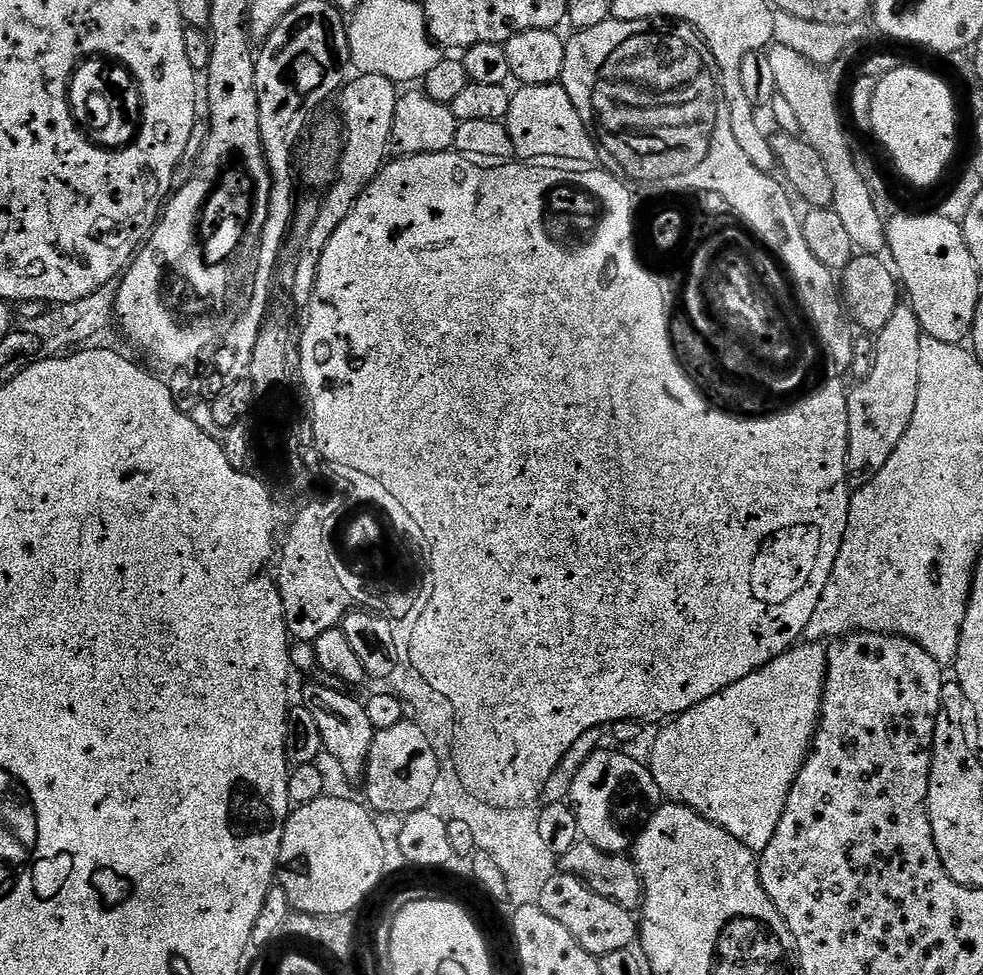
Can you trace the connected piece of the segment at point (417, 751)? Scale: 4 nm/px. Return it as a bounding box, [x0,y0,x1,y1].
[362,719,440,817]

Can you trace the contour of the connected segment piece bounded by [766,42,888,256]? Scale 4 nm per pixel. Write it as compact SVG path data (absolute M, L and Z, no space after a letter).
M772 43L767 55L776 79L777 95L782 96L793 108L798 119L800 136L818 152L826 164L827 173L834 182L834 198L831 208L836 211L850 234L850 242L857 253L880 256L888 247L888 229L885 217L880 217L881 205L876 204L870 196L866 179L859 172L858 156L852 153L848 145L848 136L844 132L833 87L827 73L808 58L804 58L793 49Z

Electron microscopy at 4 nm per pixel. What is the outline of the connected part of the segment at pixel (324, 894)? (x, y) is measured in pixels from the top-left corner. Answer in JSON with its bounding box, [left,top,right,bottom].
[278,794,386,917]

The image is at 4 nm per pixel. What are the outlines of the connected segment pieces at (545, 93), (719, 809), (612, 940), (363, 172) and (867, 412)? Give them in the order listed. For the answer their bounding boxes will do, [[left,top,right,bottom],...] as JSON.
[[506,84,594,162],[650,642,828,854],[539,870,638,958],[292,74,400,305],[848,302,922,489]]

